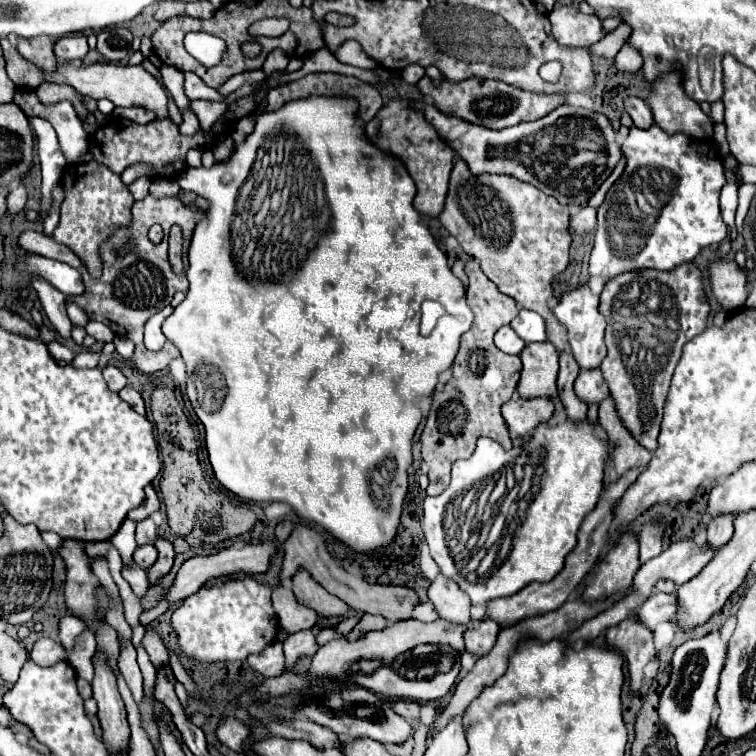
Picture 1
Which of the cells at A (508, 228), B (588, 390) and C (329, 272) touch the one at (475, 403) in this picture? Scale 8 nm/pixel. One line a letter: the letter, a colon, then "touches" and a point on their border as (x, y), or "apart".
A: touches (494, 282)
B: apart
C: touches (466, 330)

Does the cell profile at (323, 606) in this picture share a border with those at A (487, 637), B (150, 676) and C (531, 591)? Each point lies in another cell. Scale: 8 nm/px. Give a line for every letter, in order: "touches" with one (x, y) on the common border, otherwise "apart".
A: apart
B: apart
C: apart

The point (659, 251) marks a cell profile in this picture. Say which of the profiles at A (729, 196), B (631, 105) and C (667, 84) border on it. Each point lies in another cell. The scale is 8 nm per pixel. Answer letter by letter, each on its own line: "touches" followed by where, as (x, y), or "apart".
A: touches (719, 199)
B: touches (641, 127)
C: touches (683, 133)

